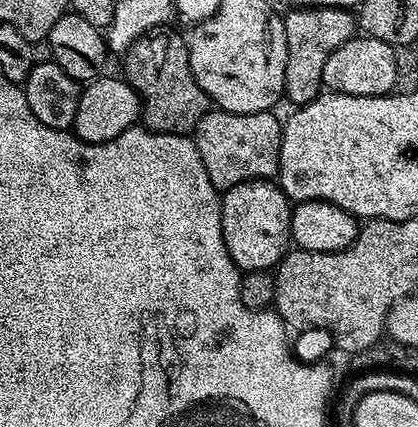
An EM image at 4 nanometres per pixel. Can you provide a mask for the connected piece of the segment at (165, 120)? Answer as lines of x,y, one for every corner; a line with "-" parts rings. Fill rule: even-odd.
150,32
126,50
123,54
123,77
141,97
140,120
144,128
152,129
155,133
189,135
210,112
211,102
191,71
186,38
177,33
163,32

